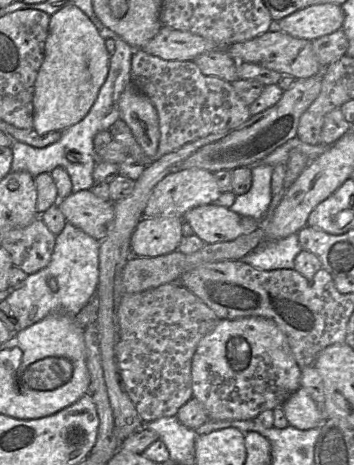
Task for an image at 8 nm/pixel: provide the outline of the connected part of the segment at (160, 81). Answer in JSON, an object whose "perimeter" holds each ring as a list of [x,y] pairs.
{"perimeter":[[[135,49],[131,60],[130,81],[157,110],[159,144],[154,157],[149,158],[124,120],[118,119],[109,131],[113,140],[125,145],[129,154],[148,165],[183,145],[208,135],[225,135],[240,127],[249,118],[249,106],[237,95],[232,84],[201,72],[194,61],[165,60]]]}

